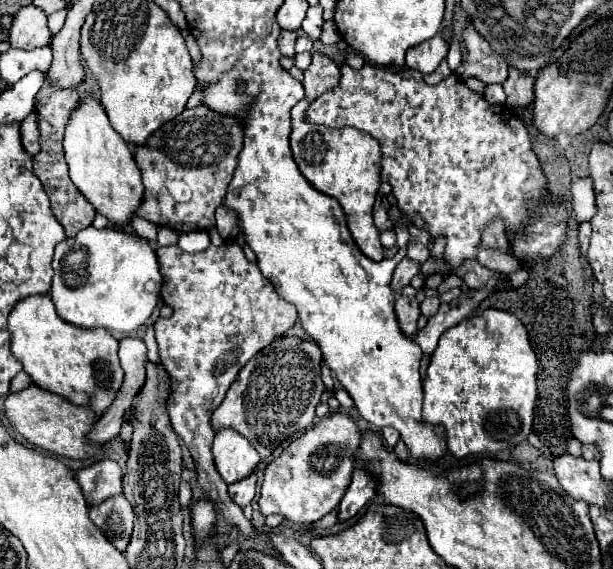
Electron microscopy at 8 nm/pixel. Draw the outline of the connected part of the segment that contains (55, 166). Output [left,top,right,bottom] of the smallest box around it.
[32,76,96,238]

